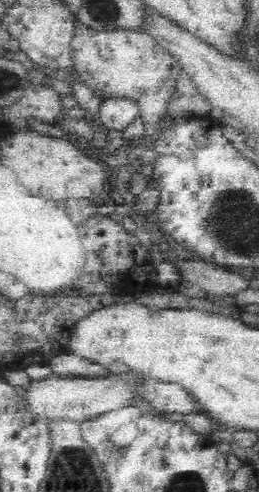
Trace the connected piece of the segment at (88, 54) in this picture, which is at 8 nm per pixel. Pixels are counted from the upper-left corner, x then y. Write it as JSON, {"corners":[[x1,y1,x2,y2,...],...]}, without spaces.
{"corners":[[77,22,72,39,72,49,75,59,73,71,81,77,81,82,93,89,99,99,123,98,135,101,138,104,141,116,135,136,149,138,157,131,175,91,182,65,169,52,157,45,155,38,145,31,133,29,117,29,113,31,95,31]]}

